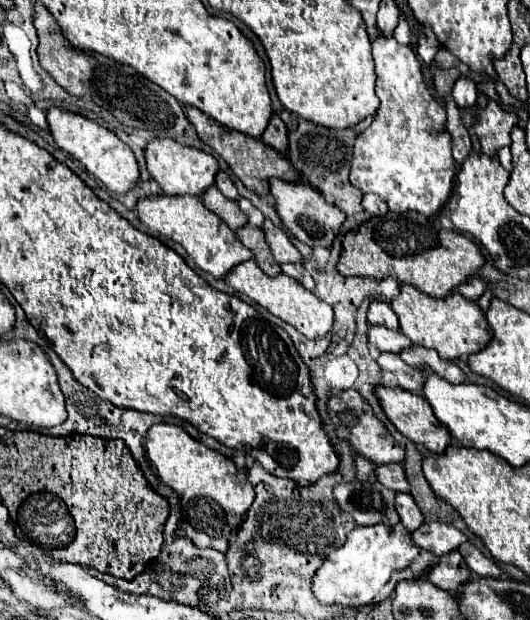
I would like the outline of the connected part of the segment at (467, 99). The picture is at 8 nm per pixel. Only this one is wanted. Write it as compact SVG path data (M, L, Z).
M469 78L455 80L453 86L453 98L459 104L459 108L469 108L477 102L477 86Z

